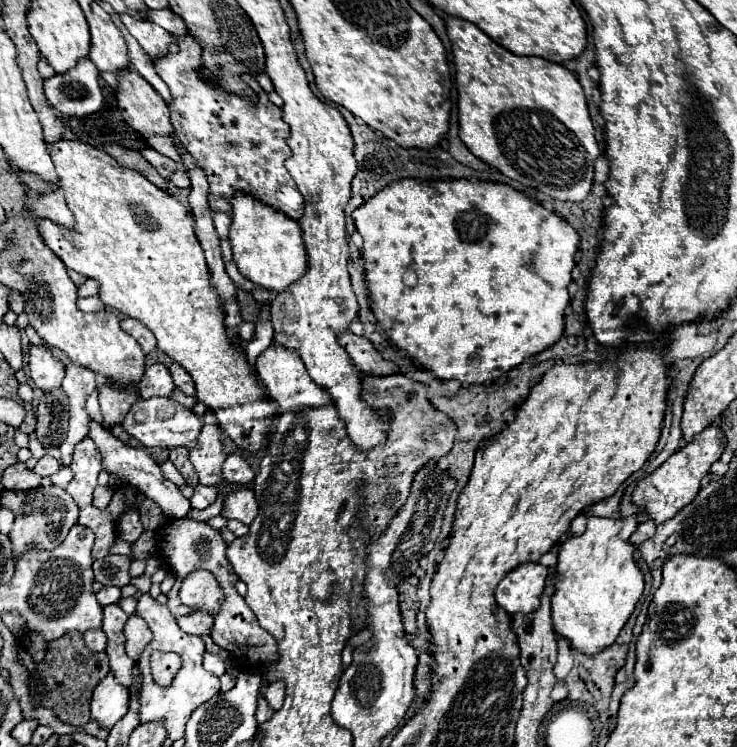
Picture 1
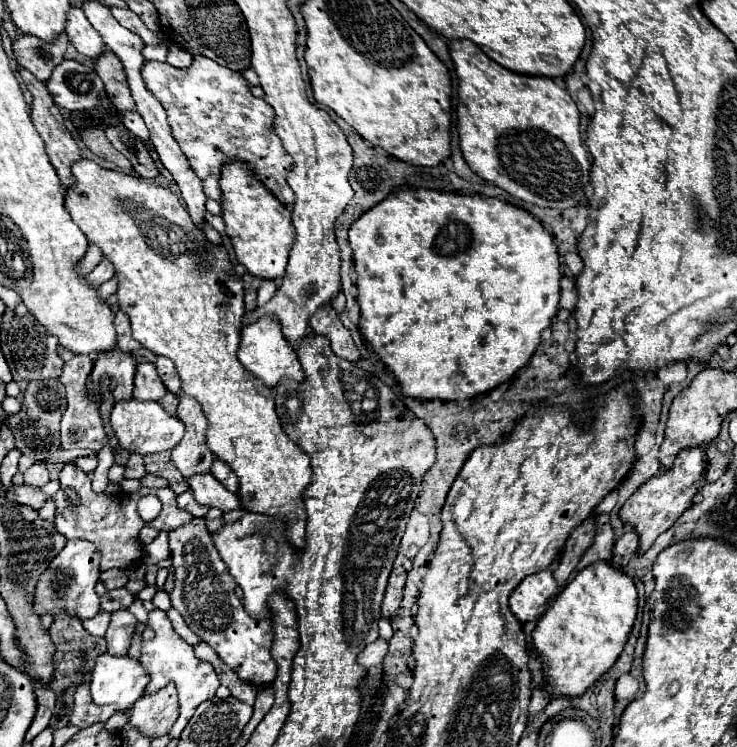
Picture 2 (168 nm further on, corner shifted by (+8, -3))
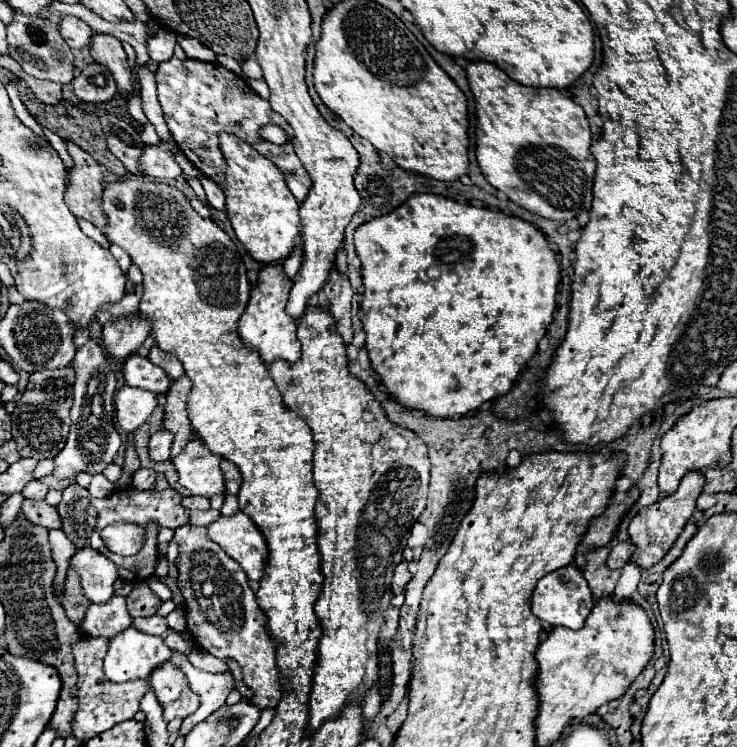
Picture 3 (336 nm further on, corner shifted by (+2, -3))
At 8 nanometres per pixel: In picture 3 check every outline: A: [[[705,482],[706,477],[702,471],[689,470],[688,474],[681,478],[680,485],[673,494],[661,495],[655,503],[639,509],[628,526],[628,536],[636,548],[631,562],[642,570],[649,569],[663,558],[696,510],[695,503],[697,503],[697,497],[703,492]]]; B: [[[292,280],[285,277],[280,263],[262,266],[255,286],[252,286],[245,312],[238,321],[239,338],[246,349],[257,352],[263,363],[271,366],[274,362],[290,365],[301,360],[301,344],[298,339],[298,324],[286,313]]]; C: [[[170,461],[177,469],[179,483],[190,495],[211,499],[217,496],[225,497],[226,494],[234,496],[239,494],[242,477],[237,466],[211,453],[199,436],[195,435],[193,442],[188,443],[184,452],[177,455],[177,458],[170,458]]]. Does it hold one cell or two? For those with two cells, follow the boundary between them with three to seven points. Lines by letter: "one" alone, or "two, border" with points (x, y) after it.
A: one
B: one
C: two, border (222, 459), (218, 467), (226, 493)

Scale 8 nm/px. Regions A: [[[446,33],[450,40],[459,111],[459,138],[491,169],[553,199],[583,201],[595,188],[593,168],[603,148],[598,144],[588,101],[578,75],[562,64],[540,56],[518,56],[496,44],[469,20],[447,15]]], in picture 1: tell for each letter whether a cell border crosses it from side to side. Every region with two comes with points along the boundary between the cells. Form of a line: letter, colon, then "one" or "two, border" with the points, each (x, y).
A: one

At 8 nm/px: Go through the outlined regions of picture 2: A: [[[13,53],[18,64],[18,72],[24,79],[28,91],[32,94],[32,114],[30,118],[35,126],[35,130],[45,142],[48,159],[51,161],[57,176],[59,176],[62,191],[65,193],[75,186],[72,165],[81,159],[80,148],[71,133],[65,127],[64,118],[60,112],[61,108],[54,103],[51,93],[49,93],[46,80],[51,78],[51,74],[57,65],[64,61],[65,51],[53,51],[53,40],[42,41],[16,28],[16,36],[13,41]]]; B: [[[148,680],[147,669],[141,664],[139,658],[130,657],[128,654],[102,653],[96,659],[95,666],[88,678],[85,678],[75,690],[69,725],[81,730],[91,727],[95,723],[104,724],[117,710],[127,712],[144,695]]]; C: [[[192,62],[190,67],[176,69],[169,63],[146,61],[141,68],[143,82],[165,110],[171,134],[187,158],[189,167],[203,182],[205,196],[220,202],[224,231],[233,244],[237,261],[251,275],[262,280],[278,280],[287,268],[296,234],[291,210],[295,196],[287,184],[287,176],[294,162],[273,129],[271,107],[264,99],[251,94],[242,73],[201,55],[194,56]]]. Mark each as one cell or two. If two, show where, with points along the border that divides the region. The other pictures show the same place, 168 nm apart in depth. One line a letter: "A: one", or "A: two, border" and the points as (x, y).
A: two, border (18, 66), (26, 68), (37, 78), (45, 82)
B: two, border (89, 674), (91, 677), (89, 684), (91, 700), (97, 705), (113, 704), (117, 709)
C: two, border (220, 201), (219, 177), (221, 167), (230, 157), (241, 157), (260, 181), (290, 207)

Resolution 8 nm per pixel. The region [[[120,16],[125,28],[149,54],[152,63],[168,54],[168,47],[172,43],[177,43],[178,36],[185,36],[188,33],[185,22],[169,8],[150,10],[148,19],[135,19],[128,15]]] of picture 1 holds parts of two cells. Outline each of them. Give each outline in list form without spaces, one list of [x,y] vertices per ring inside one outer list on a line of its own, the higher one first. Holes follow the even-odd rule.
[[[169,8],[150,10],[150,13],[148,13],[148,20],[158,24],[175,37],[185,36],[185,34],[188,33],[185,22]]]
[[[128,15],[120,16],[125,28],[139,42],[141,48],[149,54],[152,63],[156,62],[159,57],[168,54],[168,47],[172,43],[177,43],[177,37],[148,19],[135,19]]]

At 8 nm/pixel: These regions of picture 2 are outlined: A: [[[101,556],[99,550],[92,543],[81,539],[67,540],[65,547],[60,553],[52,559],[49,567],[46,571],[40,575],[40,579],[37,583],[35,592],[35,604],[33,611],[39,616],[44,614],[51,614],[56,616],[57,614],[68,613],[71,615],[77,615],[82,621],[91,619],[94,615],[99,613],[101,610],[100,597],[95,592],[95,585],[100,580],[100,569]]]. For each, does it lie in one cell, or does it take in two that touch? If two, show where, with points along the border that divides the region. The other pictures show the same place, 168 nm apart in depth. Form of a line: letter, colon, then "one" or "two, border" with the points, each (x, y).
A: one

